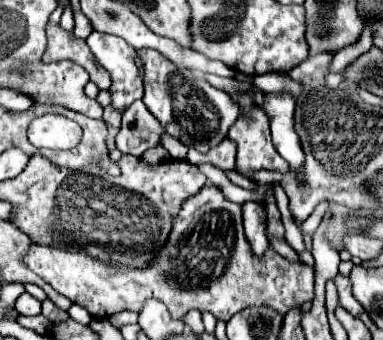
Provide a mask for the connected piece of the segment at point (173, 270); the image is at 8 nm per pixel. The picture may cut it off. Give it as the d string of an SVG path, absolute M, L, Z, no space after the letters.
M213 184L183 204L167 246L145 270L109 268L87 254L37 244L31 244L25 262L59 294L83 306L95 318L107 318L123 310L141 312L149 298L161 300L171 318L183 318L191 308L197 308L201 312L209 310L225 322L249 306L271 306L285 316L293 308L301 308L303 302L313 300L313 268L283 258L271 244L257 256L243 232L241 204L229 202Z

